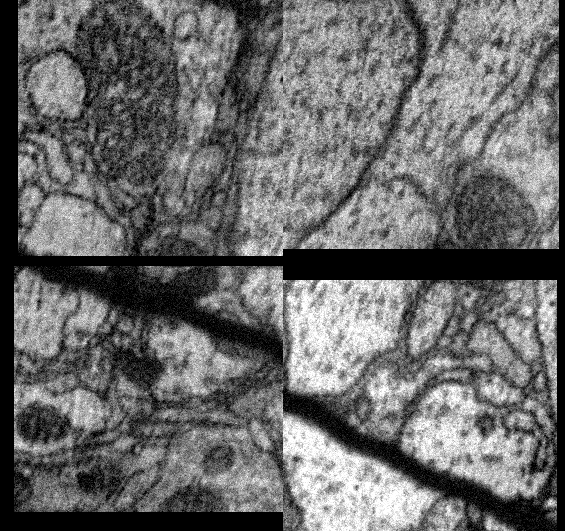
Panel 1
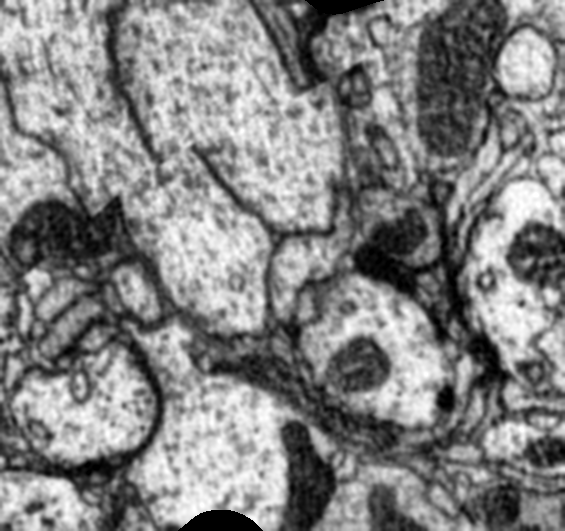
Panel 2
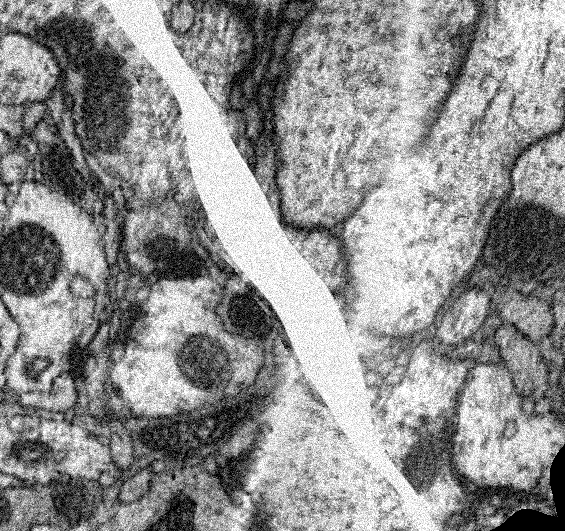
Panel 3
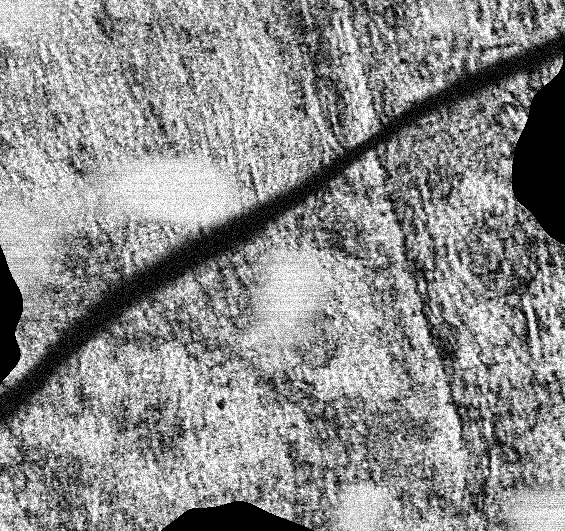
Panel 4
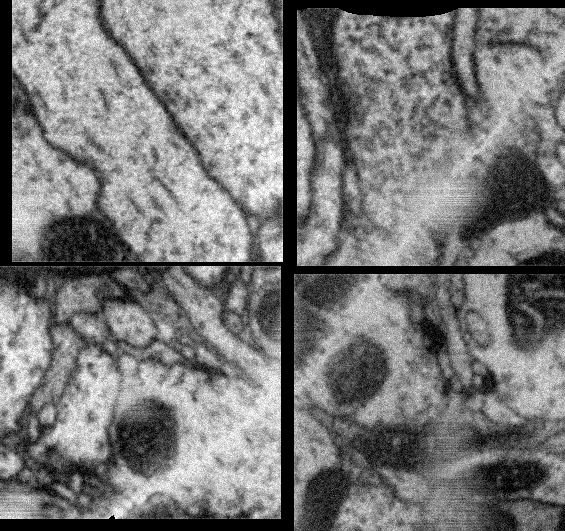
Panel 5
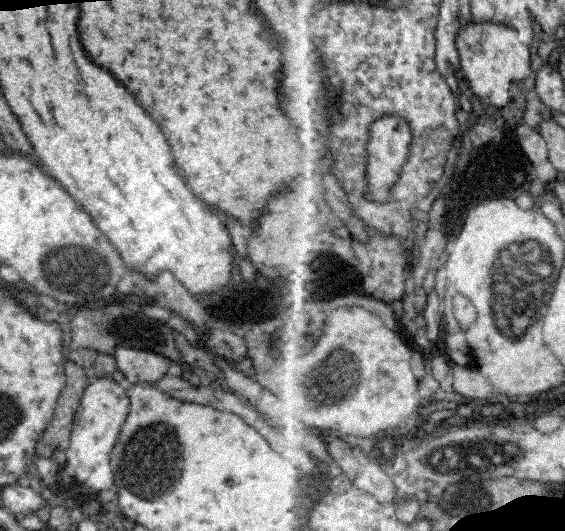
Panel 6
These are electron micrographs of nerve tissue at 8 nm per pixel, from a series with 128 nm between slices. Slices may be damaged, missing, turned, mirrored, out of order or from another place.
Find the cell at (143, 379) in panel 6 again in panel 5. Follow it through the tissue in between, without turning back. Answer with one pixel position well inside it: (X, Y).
(125, 319)

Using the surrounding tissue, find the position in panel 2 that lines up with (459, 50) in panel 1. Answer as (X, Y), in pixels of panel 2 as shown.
(81, 70)

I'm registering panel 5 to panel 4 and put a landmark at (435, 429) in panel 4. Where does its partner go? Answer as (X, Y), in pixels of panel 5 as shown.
(473, 449)

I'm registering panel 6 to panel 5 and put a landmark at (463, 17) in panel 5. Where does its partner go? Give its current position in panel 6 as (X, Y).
(453, 7)

